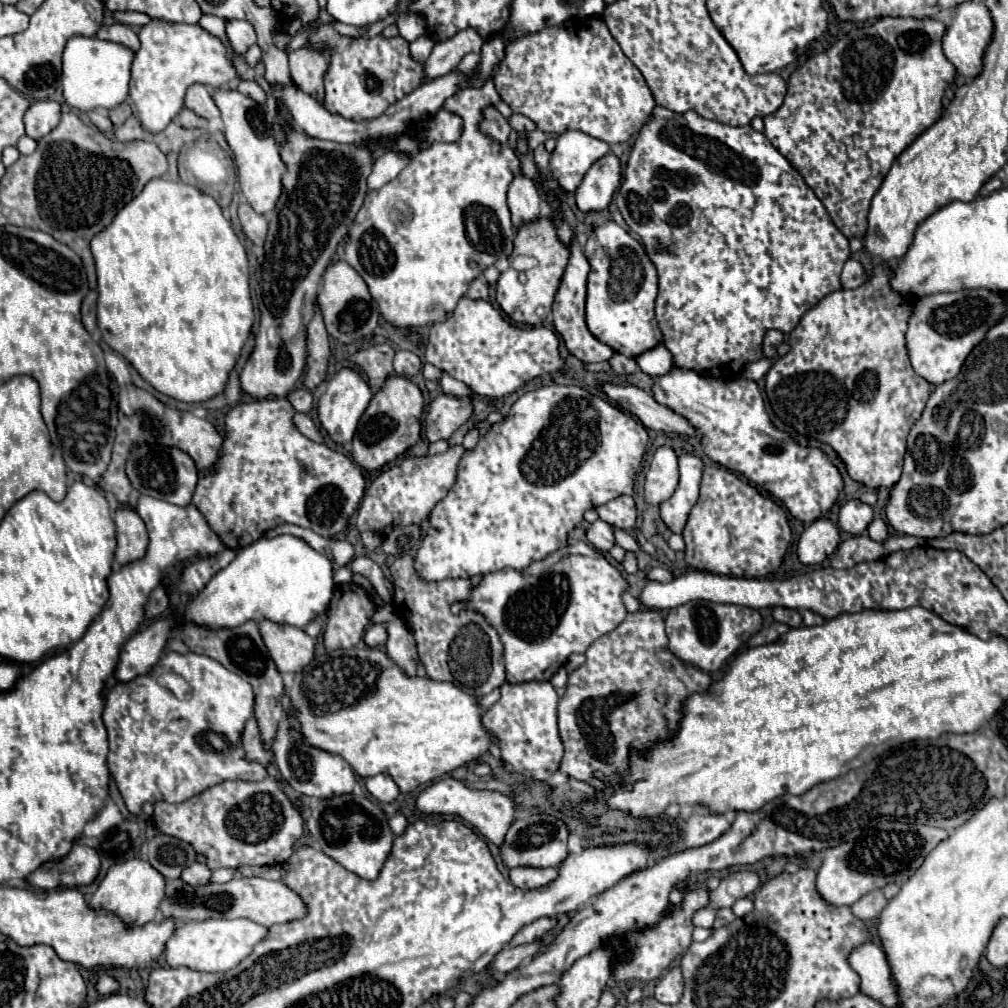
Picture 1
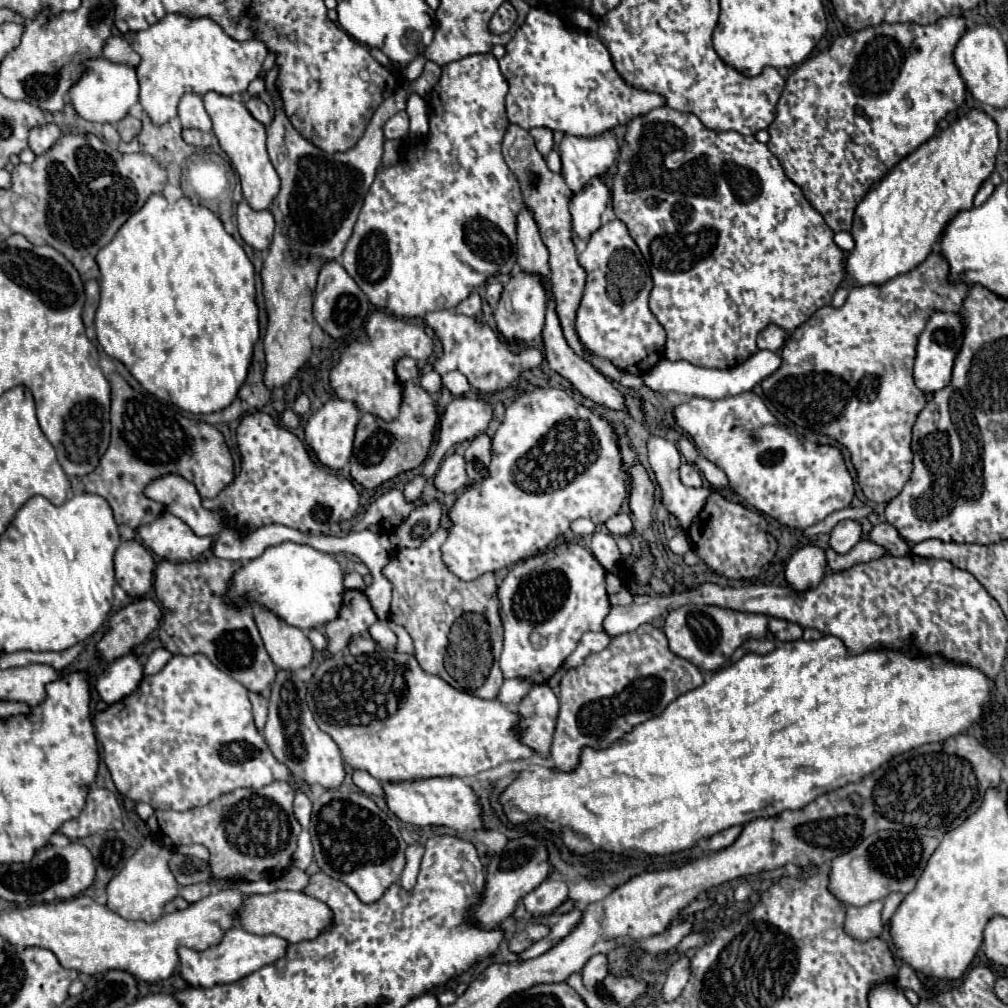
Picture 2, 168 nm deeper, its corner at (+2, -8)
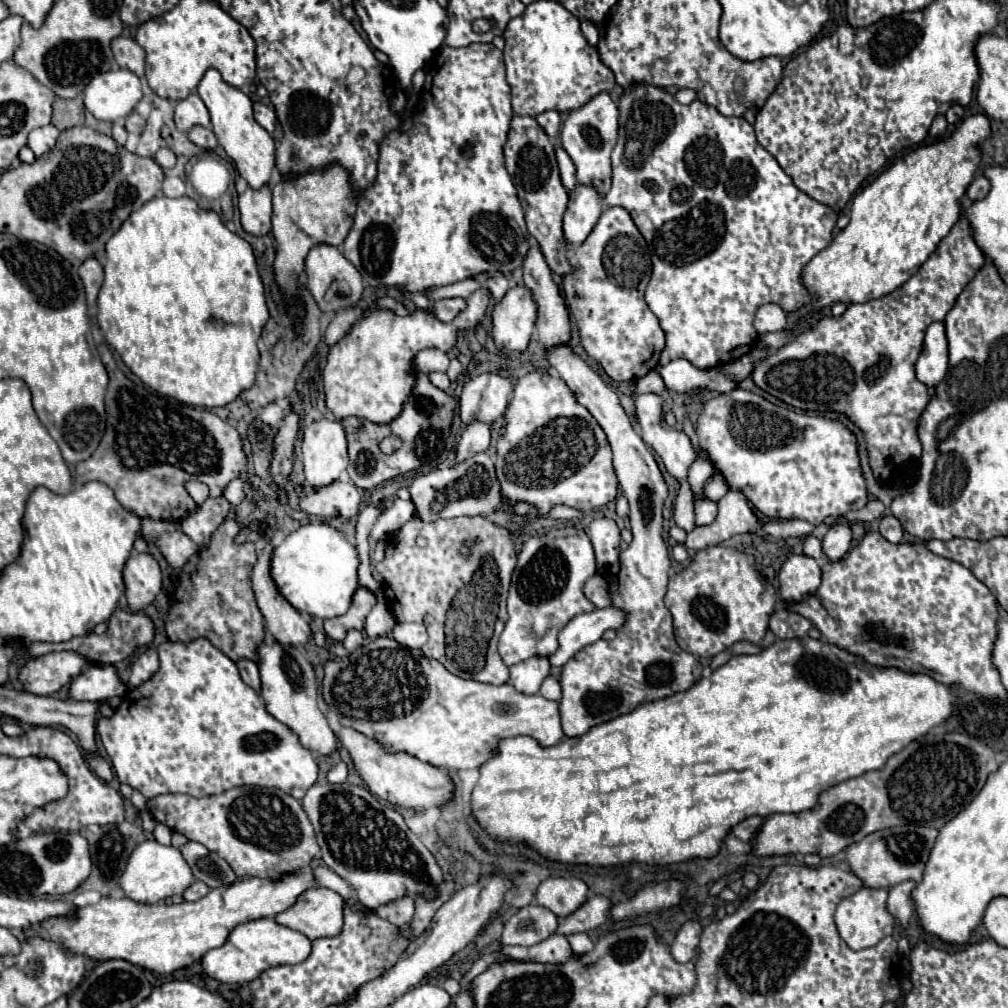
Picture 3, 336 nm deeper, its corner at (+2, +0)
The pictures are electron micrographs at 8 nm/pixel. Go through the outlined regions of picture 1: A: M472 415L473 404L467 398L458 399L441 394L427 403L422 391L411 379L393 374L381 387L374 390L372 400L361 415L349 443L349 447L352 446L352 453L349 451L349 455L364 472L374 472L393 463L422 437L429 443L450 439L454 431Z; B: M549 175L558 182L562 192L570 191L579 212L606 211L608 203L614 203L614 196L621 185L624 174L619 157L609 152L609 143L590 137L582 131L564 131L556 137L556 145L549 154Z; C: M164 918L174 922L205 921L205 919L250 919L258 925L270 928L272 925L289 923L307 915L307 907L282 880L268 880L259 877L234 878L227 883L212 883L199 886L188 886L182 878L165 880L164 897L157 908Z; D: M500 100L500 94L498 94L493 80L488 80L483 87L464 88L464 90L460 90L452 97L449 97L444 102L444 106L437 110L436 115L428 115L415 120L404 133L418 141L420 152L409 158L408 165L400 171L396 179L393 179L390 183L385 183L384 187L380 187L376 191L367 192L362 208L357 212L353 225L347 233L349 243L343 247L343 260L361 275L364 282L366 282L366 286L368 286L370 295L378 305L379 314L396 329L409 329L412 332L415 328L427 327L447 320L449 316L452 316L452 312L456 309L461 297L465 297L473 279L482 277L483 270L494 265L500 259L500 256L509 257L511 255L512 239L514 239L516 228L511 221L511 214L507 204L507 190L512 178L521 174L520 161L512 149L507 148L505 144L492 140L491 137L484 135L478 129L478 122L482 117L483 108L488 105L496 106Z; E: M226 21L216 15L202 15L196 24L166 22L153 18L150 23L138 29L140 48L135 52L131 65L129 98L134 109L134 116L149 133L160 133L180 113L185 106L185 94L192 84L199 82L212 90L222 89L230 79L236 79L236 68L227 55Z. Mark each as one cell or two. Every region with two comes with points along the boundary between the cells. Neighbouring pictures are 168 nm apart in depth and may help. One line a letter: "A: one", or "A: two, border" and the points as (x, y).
A: two, border (427, 403), (421, 417), (422, 436)
B: two, border (608, 152), (586, 171), (574, 193)
C: one
D: two, border (443, 107), (462, 119), (463, 130), (459, 138), (453, 142), (434, 142), (420, 151)
E: two, border (196, 24), (217, 36), (225, 45)

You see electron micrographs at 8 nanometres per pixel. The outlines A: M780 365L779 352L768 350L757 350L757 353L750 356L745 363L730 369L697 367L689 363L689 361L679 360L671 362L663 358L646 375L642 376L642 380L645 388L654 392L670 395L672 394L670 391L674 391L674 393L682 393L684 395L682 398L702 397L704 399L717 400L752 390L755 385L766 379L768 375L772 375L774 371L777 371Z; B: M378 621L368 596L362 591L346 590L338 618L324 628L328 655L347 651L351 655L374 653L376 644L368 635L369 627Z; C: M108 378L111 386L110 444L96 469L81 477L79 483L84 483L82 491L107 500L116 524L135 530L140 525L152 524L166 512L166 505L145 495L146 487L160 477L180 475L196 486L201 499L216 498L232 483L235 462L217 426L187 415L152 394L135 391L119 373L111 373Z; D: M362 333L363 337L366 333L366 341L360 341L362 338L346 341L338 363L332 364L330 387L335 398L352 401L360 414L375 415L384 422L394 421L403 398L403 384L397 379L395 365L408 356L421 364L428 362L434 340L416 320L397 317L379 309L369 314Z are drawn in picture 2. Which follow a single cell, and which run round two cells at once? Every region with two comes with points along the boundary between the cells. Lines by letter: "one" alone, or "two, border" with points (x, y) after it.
A: one
B: two, border (367, 635), (363, 634), (354, 637), (346, 646), (346, 650)
C: one
D: one

